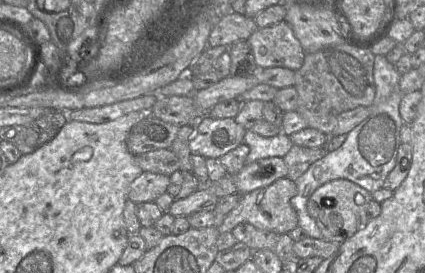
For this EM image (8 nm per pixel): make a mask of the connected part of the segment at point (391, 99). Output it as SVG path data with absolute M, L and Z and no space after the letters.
M375 55L373 76L375 98L371 105L371 113L346 135L344 143L338 149L329 151L315 161L295 181L297 194L291 199L291 205L297 213L298 226L305 230L308 237L323 239L315 220L307 211L308 200L318 187L329 181L343 178L373 193L383 188L384 181L395 166L401 144L401 129L406 124L399 113L399 105L405 94L399 87L401 75L384 55Z

